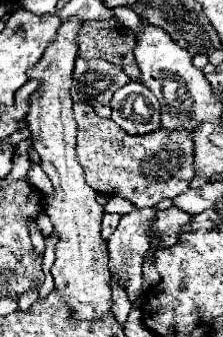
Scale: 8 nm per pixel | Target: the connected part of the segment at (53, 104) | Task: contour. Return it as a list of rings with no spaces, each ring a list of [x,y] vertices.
[[[70,17],[56,33],[56,39],[48,45],[42,59],[28,71],[28,79],[38,79],[40,87],[30,95],[30,111],[26,115],[30,127],[30,139],[40,155],[40,167],[54,185],[54,195],[46,199],[46,213],[52,219],[56,233],[60,235],[56,247],[56,263],[52,277],[64,301],[72,305],[76,321],[94,321],[112,307],[108,287],[108,251],[100,237],[100,223],[104,209],[96,203],[96,191],[86,185],[82,165],[76,157],[76,119],[72,113],[72,69],[78,53],[78,31],[82,19]]]

